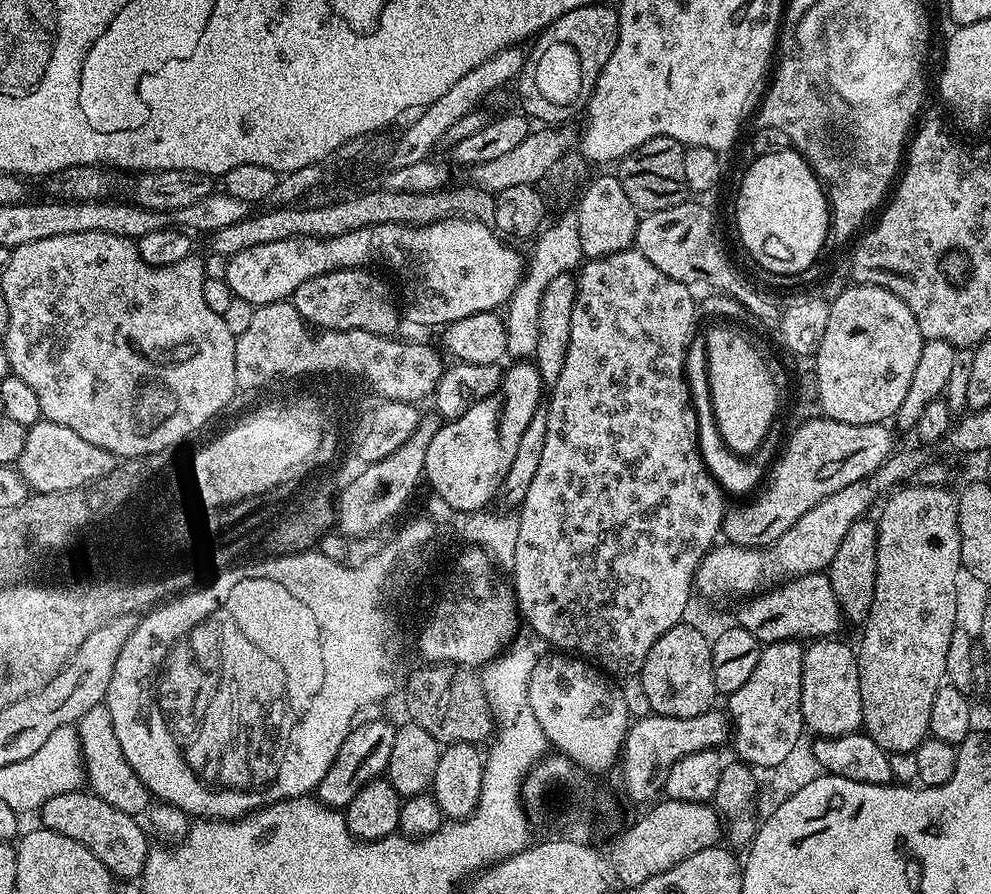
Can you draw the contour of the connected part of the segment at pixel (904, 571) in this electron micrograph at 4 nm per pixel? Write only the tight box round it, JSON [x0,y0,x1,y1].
[858,483,962,754]

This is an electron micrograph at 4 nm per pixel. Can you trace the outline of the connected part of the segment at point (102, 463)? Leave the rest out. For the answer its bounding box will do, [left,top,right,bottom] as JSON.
[18,418,118,493]

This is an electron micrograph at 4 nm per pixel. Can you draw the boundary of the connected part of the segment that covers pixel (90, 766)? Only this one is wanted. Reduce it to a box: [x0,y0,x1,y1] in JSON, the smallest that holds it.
[76,703,152,816]

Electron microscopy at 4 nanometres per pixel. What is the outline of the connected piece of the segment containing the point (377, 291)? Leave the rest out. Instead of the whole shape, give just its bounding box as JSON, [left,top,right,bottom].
[290,268,402,334]

